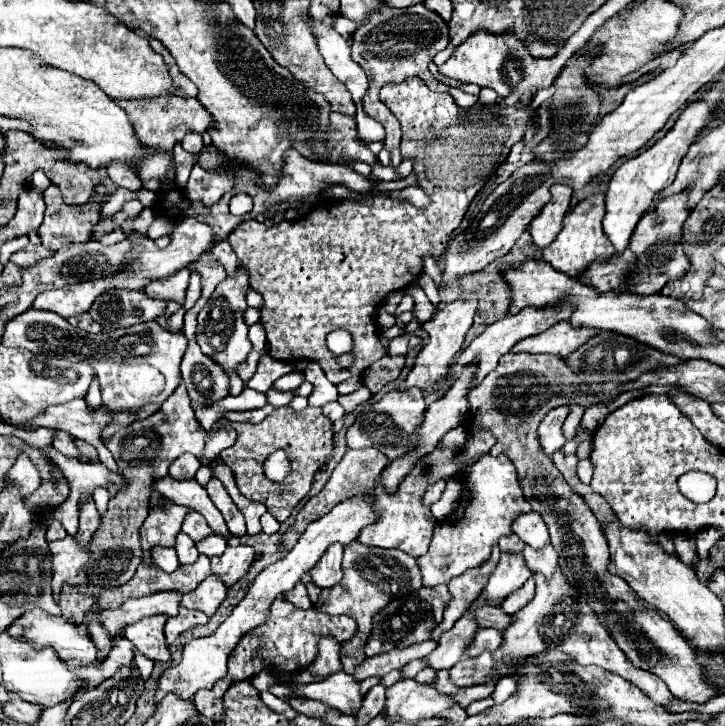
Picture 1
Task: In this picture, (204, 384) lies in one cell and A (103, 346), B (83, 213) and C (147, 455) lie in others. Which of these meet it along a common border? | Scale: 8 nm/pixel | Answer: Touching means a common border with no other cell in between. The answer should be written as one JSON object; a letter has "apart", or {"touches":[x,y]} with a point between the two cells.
{"A":{"touches":[181,361]},"B":"apart","C":{"touches":[187,392]}}

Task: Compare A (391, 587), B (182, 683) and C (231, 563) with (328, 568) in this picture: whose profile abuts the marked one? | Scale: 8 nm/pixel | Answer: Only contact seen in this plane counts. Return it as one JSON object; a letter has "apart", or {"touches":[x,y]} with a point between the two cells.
{"A":{"touches":[342,571]},"B":{"touches":[323,553]},"C":"apart"}

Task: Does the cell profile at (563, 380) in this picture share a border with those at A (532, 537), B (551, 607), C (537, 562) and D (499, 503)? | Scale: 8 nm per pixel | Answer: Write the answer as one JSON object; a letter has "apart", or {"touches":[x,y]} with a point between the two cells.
{"A":{"touches":[544,522]},"B":{"touches":[578,592]},"C":{"touches":[556,552]},"D":{"touches":[516,475]}}

